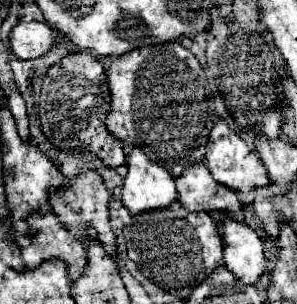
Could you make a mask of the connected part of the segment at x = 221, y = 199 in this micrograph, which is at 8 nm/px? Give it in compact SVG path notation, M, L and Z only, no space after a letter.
M204 161L186 167L174 181L178 201L186 211L226 211L228 217L238 215L238 221L242 221L242 203L238 201L236 191L228 189L226 185L218 185L218 181L214 181L208 173Z

